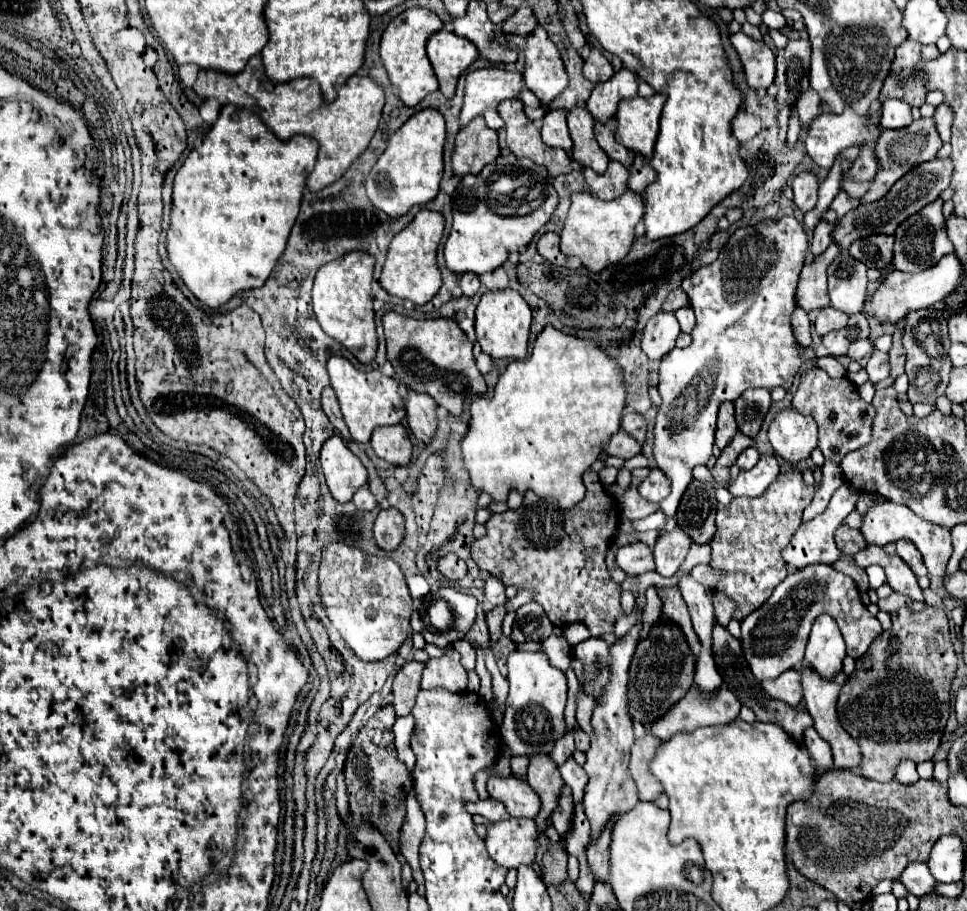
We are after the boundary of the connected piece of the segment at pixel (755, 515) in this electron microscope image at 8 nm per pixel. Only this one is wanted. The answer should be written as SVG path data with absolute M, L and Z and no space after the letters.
M799 471L779 473L779 477L759 497L735 497L731 505L717 509L717 535L711 541L711 567L725 571L717 591L735 601L733 619L741 621L759 609L773 589L787 577L781 549L791 541L801 523L803 509L813 499L813 487L803 483Z

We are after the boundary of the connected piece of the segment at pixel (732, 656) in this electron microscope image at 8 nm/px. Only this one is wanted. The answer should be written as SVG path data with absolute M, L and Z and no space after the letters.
M715 625L713 629L713 655L715 655L715 661L719 665L719 673L725 681L725 687L731 689L735 693L735 697L745 705L749 707L755 715L757 715L757 721L771 721L771 723L777 723L779 727L785 727L785 731L789 735L793 735L797 741L803 739L803 729L805 727L811 727L813 725L813 719L807 711L801 711L801 709L795 709L783 701L777 701L777 699L771 699L763 689L761 689L761 683L757 683L757 679L753 677L745 657L743 657L743 649L741 649L741 643L739 639L731 637L731 633L721 627L721 625Z

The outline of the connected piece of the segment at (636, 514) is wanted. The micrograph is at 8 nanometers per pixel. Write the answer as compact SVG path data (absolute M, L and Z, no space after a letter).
M633 469L631 487L619 499L620 512L623 518L629 520L642 519L659 509L658 503L649 503L639 495L637 487L647 475L649 475L649 469Z

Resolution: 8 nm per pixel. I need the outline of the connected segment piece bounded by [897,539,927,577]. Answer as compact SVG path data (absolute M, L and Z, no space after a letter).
M907 539L897 541L897 555L911 567L911 571L915 575L919 575L919 577L927 575L927 569L923 565L923 557L921 557L921 553L917 551L917 547L911 541L907 541Z

